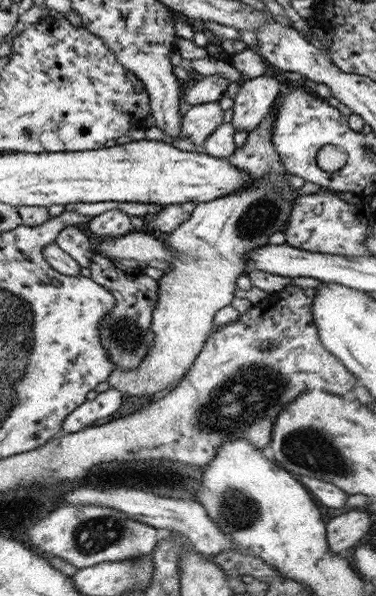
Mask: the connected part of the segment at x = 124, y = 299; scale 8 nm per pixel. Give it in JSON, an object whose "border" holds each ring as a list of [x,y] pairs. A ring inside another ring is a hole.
{"border":[[[95,254],[88,267],[90,278],[115,298],[111,311],[99,321],[99,340],[107,350],[109,360],[119,370],[135,370],[151,346],[151,310],[157,302],[157,281],[147,277],[141,267],[126,267],[121,263]]]}

